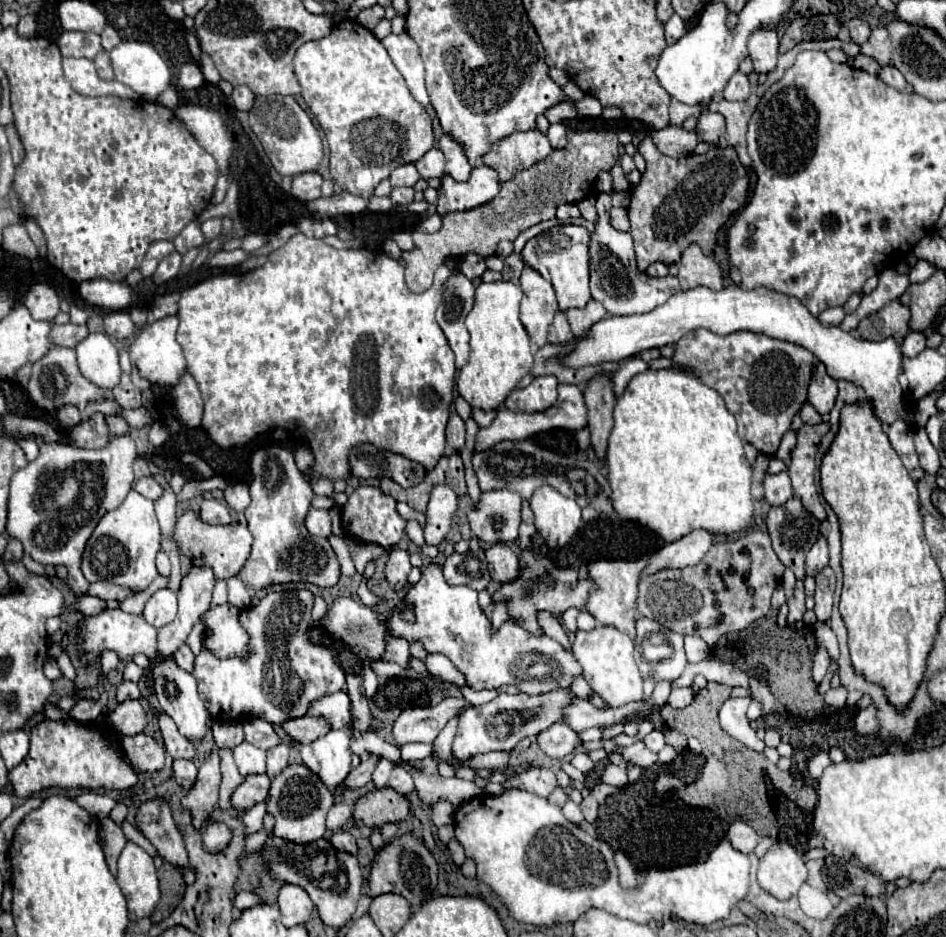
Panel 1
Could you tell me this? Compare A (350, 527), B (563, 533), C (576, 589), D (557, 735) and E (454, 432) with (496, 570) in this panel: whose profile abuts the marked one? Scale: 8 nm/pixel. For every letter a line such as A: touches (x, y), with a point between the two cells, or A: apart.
A: apart
B: apart
C: touches (517, 574)
D: apart
E: apart

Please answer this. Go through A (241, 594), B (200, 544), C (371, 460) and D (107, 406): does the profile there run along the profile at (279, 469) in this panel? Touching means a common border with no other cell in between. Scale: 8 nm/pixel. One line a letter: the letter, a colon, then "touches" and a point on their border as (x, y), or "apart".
A: touches (243, 583)
B: touches (250, 548)
C: apart
D: apart

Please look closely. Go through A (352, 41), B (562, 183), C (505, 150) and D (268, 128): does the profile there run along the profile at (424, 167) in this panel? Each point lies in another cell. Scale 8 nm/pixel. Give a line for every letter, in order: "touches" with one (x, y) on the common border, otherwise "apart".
A: touches (424, 153)
B: apart
C: apart
D: apart

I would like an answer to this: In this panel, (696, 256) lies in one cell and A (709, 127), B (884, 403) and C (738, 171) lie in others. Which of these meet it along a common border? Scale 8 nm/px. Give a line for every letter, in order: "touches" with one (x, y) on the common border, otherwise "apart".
A: apart
B: touches (704, 286)
C: touches (690, 245)

